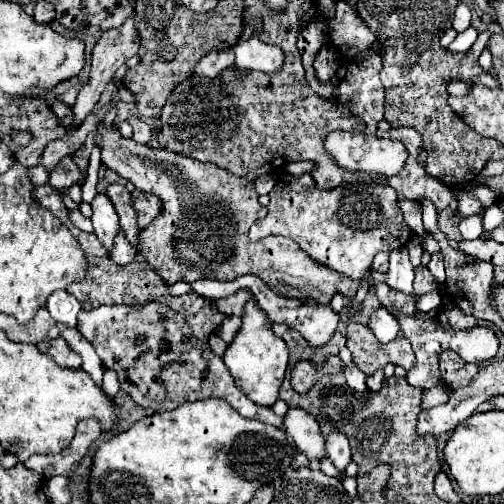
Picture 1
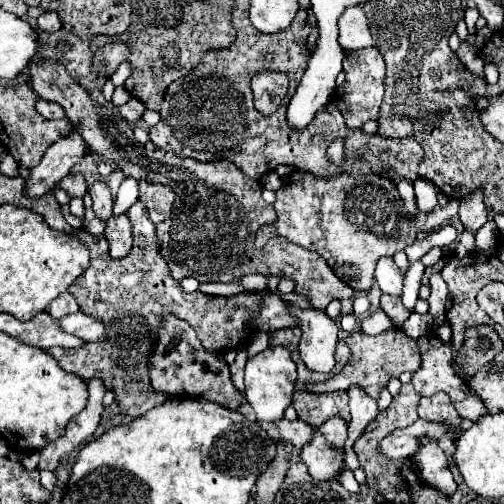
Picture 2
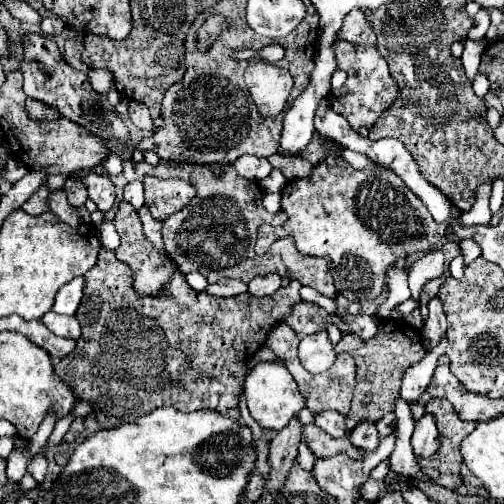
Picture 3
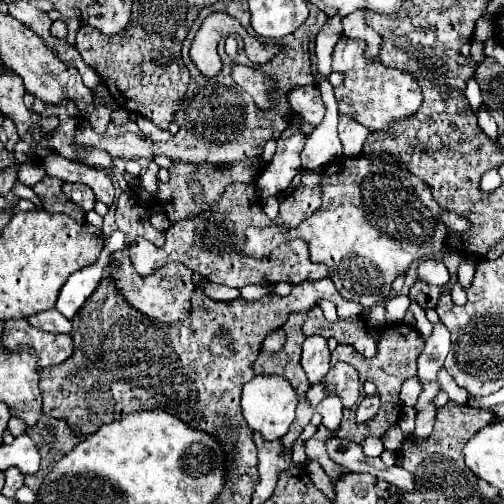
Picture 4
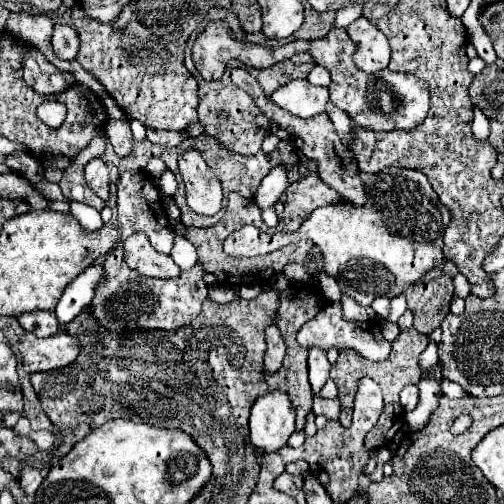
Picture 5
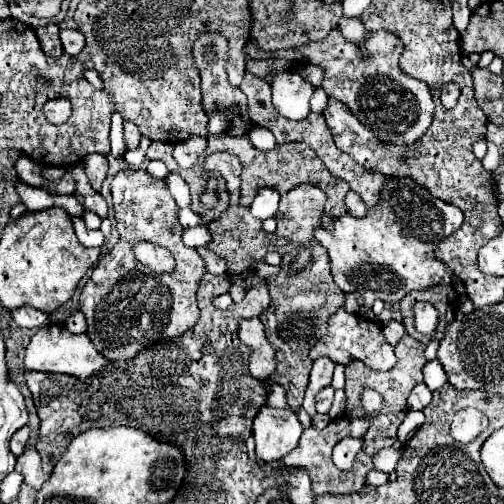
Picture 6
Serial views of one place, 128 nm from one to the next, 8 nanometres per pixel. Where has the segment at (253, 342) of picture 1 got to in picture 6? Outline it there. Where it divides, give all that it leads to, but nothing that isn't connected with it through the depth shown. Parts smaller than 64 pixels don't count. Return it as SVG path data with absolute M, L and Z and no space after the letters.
M262 406L254 420L256 458L260 462L282 460L296 448L302 430L304 428L290 408L276 410L270 406Z

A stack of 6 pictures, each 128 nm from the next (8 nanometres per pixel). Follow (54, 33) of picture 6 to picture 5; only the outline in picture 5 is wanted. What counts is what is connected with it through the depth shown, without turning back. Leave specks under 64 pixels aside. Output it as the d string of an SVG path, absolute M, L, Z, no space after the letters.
M12 12L8 22L6 22L6 30L12 32L14 36L32 42L34 48L38 48L50 62L58 56L54 56L52 50L52 30L54 30L54 22L48 16L30 16L24 12Z

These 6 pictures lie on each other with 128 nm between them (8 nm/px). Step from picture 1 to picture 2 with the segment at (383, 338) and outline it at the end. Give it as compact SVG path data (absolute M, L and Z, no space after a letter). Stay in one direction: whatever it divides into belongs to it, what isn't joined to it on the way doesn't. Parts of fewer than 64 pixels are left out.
M376 310L372 312L364 322L362 322L362 330L368 334L368 336L376 336L376 334L382 334L384 330L392 328L392 320L386 316L384 310Z

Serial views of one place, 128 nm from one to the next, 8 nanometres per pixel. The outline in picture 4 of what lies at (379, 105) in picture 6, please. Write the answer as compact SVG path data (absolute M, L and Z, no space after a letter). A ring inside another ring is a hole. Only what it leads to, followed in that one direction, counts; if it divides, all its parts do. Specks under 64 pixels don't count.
M244 34L242 40L244 40L244 52L250 58L250 62L254 62L254 64L270 62L274 56L278 56L282 52L282 46L278 46L278 44L264 44L264 42L260 42L258 38L254 38L250 34ZM342 36L336 42L332 52L332 68L334 72L344 74L344 82L334 88L334 96L338 100L340 114L346 114L366 126L370 132L380 132L388 128L390 122L414 116L422 104L422 88L418 82L396 68L386 68L380 62L368 64L364 60L366 44L362 40L352 40Z

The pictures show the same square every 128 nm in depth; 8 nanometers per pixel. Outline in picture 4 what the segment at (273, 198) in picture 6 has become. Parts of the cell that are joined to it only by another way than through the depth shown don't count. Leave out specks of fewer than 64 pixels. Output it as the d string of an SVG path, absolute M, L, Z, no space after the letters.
M288 126L278 138L278 150L270 164L266 164L264 172L256 178L256 192L260 198L280 196L284 188L292 182L292 178L300 172L300 152L304 148L304 134Z

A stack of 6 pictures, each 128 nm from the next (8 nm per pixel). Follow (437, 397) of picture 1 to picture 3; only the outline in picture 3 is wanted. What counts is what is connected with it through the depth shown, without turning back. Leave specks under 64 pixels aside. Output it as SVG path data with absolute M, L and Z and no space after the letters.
M432 398L426 404L426 412L430 412L436 418L436 426L440 430L440 448L436 452L436 456L428 458L428 460L420 460L420 456L416 456L416 462L420 466L420 472L426 474L430 480L434 480L436 484L448 488L448 490L456 490L460 484L464 484L462 476L460 476L460 464L462 464L462 456L460 456L460 442L478 426L478 422L466 422L460 420L452 408L452 404L448 400L442 398Z

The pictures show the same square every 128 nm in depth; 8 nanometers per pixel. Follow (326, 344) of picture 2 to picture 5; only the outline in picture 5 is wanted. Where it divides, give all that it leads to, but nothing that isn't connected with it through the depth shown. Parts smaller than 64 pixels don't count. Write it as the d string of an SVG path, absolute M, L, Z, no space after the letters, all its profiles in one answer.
M312 348L312 350L310 350L308 368L310 368L312 392L318 394L320 388L322 388L322 386L326 384L326 380L330 378L330 362L328 362L324 350L320 350L320 348Z

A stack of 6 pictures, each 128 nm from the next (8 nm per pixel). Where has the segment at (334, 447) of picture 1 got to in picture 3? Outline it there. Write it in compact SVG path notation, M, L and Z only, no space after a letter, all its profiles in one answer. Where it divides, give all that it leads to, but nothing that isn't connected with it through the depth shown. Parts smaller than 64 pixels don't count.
M320 412L316 416L316 426L320 426L322 430L326 430L332 438L342 438L346 434L346 428L344 428L344 416L338 414L338 412Z

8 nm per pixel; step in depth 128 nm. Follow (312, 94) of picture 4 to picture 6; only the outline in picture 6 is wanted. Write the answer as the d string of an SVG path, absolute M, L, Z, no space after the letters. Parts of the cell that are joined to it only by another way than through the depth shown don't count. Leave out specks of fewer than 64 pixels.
M292 70L278 72L272 76L272 102L278 114L290 120L304 120L310 112L310 98L316 88Z

